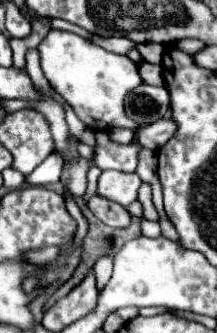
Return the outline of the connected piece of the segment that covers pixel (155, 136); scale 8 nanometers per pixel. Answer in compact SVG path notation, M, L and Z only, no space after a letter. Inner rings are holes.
M170 117L170 119L158 119L156 123L140 129L136 133L136 139L142 147L148 147L152 151L158 151L164 143L168 143L178 131L178 123Z

